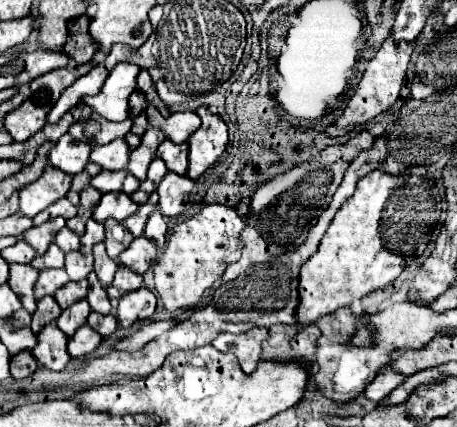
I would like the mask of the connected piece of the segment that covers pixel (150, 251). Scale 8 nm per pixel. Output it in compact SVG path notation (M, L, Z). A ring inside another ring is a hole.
M134 238L134 242L118 256L118 264L136 274L144 274L156 260L156 246L150 240Z

